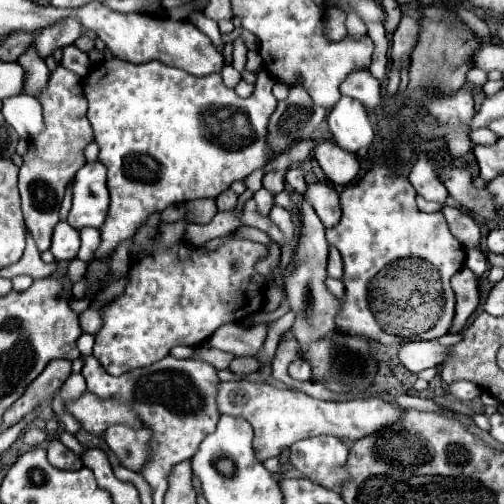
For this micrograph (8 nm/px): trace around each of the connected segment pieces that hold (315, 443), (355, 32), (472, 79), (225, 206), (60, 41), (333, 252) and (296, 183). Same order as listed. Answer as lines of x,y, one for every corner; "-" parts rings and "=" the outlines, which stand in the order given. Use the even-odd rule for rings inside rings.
330,435
310,437
298,441
290,447
290,461
294,469
310,475
322,487
338,491
340,483
346,479
344,463
348,457
348,445
=
349,11
348,13
354,13
354,19
348,15
348,18
346,20
348,35
350,35
350,37
364,37
364,35
366,35
366,27
364,27
364,22
354,11
=
470,69
466,77
466,85
484,85
488,79
488,71
484,69
=
226,189
222,191
218,197
218,211
228,211
228,209
234,209
236,207
236,201
238,201
238,195
232,191
232,189
=
66,17
50,27
46,27
34,41
34,47
38,47
38,53
42,57
52,55
56,47
66,47
72,41
76,41
82,33
82,25
76,17
=
330,247
330,253
328,253
328,277
334,277
334,279
342,277
342,257
336,247
=
288,169
286,173
286,183
298,191
298,193
304,193
306,191
306,181
304,181
304,173
300,169

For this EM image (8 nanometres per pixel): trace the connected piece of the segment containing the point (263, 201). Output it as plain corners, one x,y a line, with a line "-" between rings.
262,187
262,189
258,189
258,191
254,193
254,201
256,201
256,205
258,205
258,211
260,211
262,215
268,215
270,209
272,209
272,205
274,205
274,195
272,195
266,187

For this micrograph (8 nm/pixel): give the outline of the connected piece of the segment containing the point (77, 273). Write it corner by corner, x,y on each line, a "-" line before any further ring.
70,261
70,265
68,265
68,277
70,277
72,283
80,281
84,273
86,273
86,263
82,263
82,261

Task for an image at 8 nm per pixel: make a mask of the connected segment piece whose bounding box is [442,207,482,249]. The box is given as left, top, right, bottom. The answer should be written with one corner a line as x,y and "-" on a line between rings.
444,207
442,209
446,221
448,221
448,227
450,227
450,233
464,245
464,247
480,247
480,231
478,231
478,225
474,223
474,219
466,213
462,213
460,209
454,209
454,207

